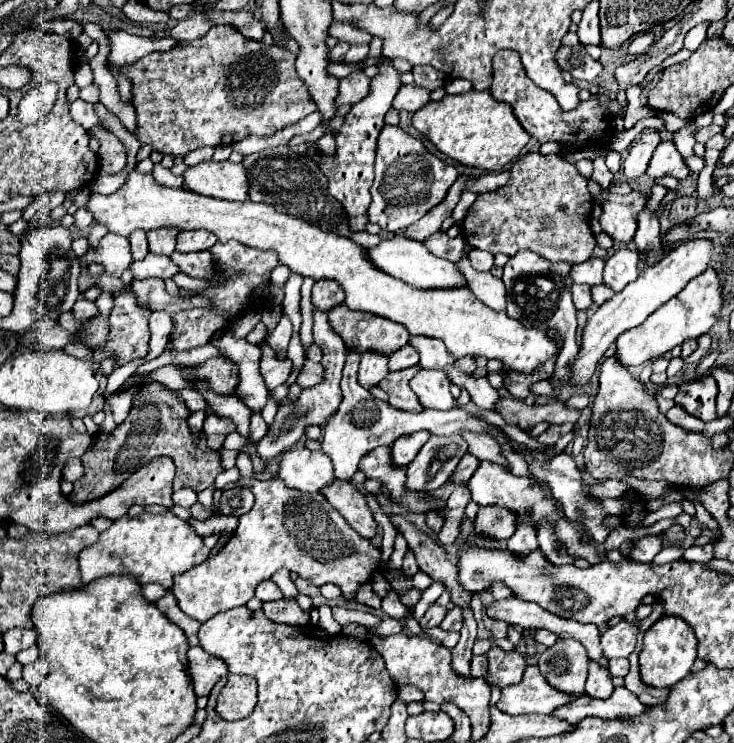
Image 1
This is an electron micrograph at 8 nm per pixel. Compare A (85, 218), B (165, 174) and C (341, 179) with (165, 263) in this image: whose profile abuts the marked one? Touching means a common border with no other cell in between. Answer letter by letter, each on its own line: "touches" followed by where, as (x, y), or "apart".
A: apart
B: apart
C: apart

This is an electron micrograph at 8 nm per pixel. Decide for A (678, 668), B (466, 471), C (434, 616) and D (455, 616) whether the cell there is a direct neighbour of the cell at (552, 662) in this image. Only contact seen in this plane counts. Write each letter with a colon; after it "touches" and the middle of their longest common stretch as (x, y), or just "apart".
A: apart
B: apart
C: apart
D: apart

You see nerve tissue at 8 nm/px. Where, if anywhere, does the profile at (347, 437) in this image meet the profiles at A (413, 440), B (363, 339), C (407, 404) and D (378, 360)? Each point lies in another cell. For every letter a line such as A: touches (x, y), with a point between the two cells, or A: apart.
A: touches (412, 433)
B: touches (354, 350)
C: touches (402, 409)
D: touches (357, 374)

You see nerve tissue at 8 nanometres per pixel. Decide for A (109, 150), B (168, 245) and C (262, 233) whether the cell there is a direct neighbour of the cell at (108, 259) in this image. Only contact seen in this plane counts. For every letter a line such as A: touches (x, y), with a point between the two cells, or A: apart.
A: apart
B: apart
C: touches (118, 233)

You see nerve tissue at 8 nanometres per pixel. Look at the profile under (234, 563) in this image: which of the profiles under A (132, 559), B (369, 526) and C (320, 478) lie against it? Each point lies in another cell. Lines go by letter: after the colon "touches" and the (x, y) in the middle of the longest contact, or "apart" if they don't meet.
A: touches (187, 570)
B: touches (343, 517)
C: touches (296, 489)

